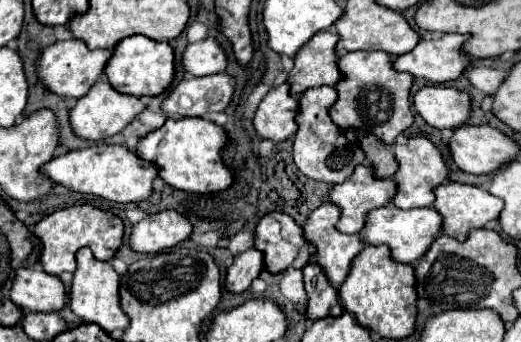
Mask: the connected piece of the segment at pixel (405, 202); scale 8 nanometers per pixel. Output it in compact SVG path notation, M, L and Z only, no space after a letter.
M412 137L406 145L394 145L394 153L396 153L396 159L400 163L400 169L394 175L394 179L398 183L398 195L392 203L396 207L402 207L402 209L432 207L436 201L434 189L440 183L448 181L448 177L450 177L450 169L448 169L444 153L426 137Z

